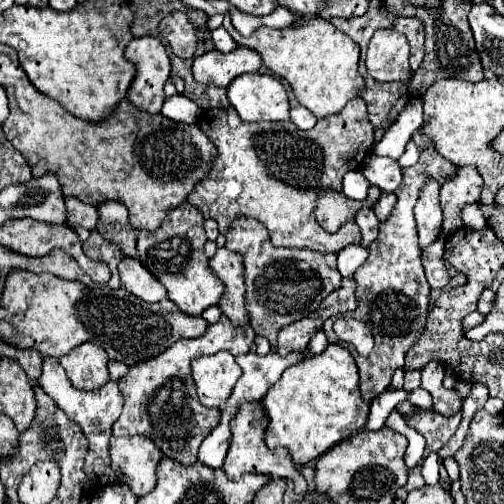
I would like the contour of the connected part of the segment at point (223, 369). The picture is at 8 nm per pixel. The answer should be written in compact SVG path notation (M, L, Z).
M229 352L197 356L191 360L191 368L199 400L207 408L221 408L241 376L241 368Z

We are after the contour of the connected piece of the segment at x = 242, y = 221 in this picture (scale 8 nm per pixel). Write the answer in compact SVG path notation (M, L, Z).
M237 218L225 234L227 248L243 254L245 260L245 308L249 312L251 328L269 340L271 352L277 348L277 332L291 322L301 320L313 312L329 292L341 286L341 274L337 270L337 254L297 250L297 248L275 248L269 240L267 228L253 218Z

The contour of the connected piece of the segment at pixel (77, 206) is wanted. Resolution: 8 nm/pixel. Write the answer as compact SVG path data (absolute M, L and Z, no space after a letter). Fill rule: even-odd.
M67 198L67 224L77 224L87 230L93 230L97 224L97 208L91 204L85 204L77 198Z

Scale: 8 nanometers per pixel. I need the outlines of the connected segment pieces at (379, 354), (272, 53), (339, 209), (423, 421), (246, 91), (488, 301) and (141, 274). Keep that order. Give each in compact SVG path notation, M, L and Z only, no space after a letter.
M431 146L421 152L421 158L415 166L403 170L403 182L395 190L397 194L397 206L393 208L391 216L379 226L379 238L369 246L371 254L367 262L355 272L357 280L357 310L353 310L349 316L359 318L369 324L375 336L375 348L373 352L363 358L355 352L355 348L349 348L361 376L361 396L365 402L373 402L379 394L389 388L391 376L397 368L403 368L405 352L419 340L419 334L425 328L425 318L429 312L429 284L421 266L421 250L417 246L417 226L413 208L419 200L421 188L429 180L439 180L439 184L445 184L447 178L455 176L457 168L443 160Z
M225 12L223 26L239 46L259 52L263 64L273 74L285 78L299 104L309 108L317 118L337 114L363 88L363 78L357 70L359 46L347 34L339 32L329 20L305 18L301 24L291 24L287 28L259 26L251 36L241 36L231 24L229 12Z
M369 186L369 194L365 200L351 200L327 188L315 202L315 218L327 232L337 232L345 222L355 220L359 210L373 208L379 196L381 196L381 190L377 186Z
M419 410L419 414L415 416L407 416L407 420L419 434L425 436L427 440L425 456L429 452L437 452L439 448L443 448L443 444L455 434L455 428L459 426L459 414L441 416L441 414L431 414L425 410Z
M243 74L227 88L227 98L245 122L289 120L289 98L283 84L269 74Z
M485 288L483 294L481 294L481 298L479 298L479 308L477 310L481 314L487 314L487 312L491 312L493 304L495 304L495 292L491 288Z
M123 258L119 262L119 276L121 286L145 302L167 298L167 288L137 258Z

